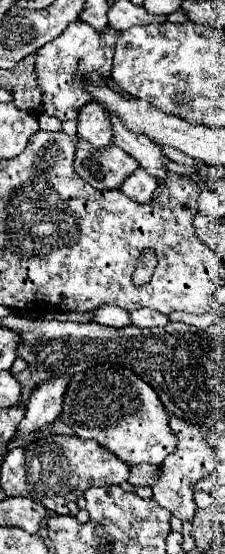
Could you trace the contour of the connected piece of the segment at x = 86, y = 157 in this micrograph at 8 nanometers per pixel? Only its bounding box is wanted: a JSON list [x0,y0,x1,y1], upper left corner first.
[73,139,139,189]

